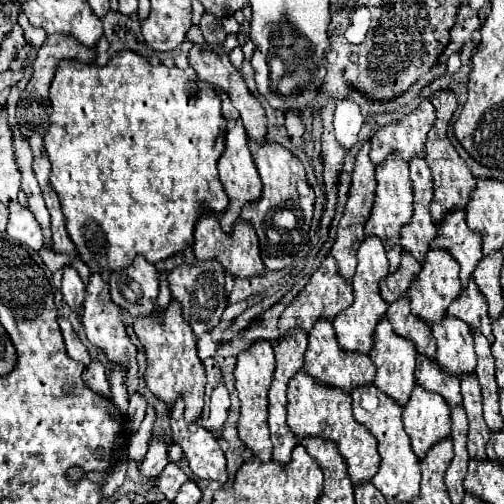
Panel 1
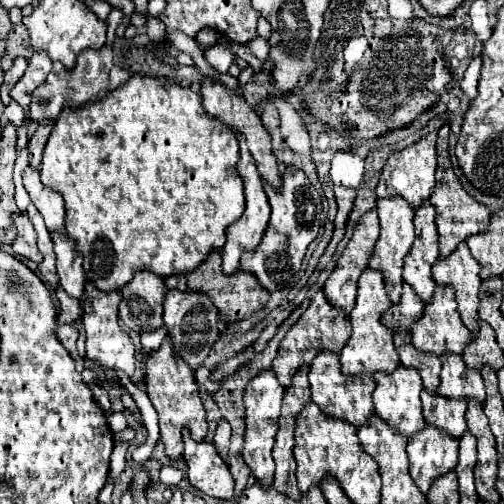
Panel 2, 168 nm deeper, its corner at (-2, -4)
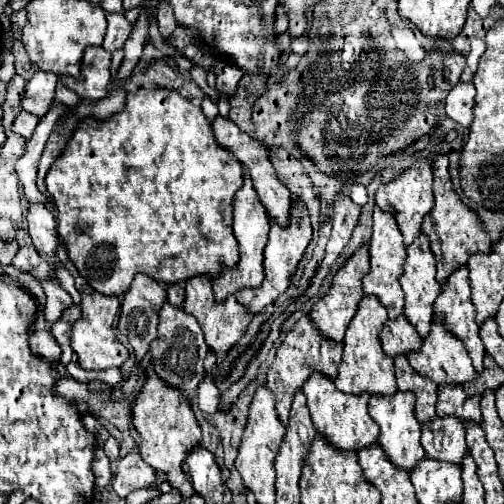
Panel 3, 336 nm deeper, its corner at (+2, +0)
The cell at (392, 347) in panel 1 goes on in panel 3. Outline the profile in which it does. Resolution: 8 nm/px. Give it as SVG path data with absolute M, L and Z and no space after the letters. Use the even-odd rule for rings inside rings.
M396 391L394 395L374 395L370 397L368 403L368 413L370 417L378 423L380 427L380 445L390 457L392 463L400 465L402 469L412 469L422 457L422 445L420 445L420 423L414 415L414 395L412 391Z

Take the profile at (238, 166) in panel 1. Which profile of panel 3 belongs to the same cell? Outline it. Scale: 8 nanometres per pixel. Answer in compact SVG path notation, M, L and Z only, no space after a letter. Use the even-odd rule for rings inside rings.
M244 175L244 187L238 191L236 199L234 199L234 237L240 245L240 261L234 267L226 267L218 277L212 279L212 289L214 289L214 297L218 301L226 299L232 293L238 293L242 287L258 287L264 279L264 271L262 271L262 253L266 247L266 239L268 239L268 213L266 207L262 207L252 181L248 175Z

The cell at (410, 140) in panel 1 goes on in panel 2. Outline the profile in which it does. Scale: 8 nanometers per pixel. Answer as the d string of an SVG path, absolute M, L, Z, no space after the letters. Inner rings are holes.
M428 133L416 145L410 145L402 151L396 151L396 153L390 155L390 159L388 159L388 163L386 163L386 167L380 175L376 195L378 195L378 199L382 199L382 197L402 197L416 211L432 195L432 189L434 189L434 183L436 183L434 171L436 171L436 133Z

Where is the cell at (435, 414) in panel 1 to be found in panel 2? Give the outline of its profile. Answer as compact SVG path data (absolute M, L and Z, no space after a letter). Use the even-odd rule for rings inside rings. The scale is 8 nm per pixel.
M424 427L408 441L410 475L422 495L428 495L432 483L458 465L458 441L446 433Z

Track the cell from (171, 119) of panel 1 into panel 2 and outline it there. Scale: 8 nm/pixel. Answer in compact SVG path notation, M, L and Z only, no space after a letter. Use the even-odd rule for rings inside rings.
M132 75L132 79L122 85L116 91L110 91L102 101L96 103L86 103L78 109L70 109L66 107L56 125L54 131L46 143L44 149L44 159L42 159L42 183L54 191L58 191L64 199L64 207L66 207L66 233L70 237L76 239L78 249L84 257L82 267L86 269L86 277L88 281L100 289L100 291L118 291L122 289L126 283L130 283L130 279L134 277L136 271L152 271L158 277L170 277L176 273L190 273L194 271L200 263L204 263L204 259L216 251L224 247L224 231L228 225L232 225L234 221L238 221L242 217L244 211L244 191L242 191L242 177L236 171L236 163L238 163L238 141L236 135L222 127L222 123L210 119L210 115L206 115L204 107L202 107L202 99L200 95L196 95L190 89L182 89L180 85L172 85L166 79L152 79L152 77L140 77L140 75Z

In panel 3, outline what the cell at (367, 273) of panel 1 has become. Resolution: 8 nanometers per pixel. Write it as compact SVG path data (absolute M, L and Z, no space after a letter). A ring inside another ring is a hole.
M364 295L360 299L358 311L354 319L350 321L344 337L344 355L342 363L338 367L338 377L334 379L336 387L346 393L370 393L370 395L392 395L396 391L396 375L394 375L394 363L384 353L382 343L378 339L378 331L382 329L382 323L386 323L386 307L378 301L374 295Z

